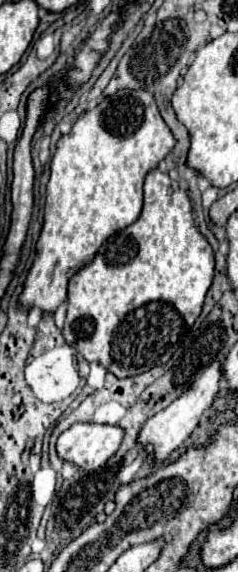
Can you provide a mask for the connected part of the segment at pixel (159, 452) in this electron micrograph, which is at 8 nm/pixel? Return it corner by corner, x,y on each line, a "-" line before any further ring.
212,362
202,372
202,376
196,378
192,382
192,386
182,396
178,396
170,406
166,406
166,410
160,410
158,414
154,414
152,418
148,418
142,424
142,430
138,434
138,444
140,446
152,446
152,458
154,458
154,462
166,460
192,434
192,430
198,426
200,416
210,408
210,404
214,402
214,396
218,392
218,382
222,380
220,368
222,368
222,362

